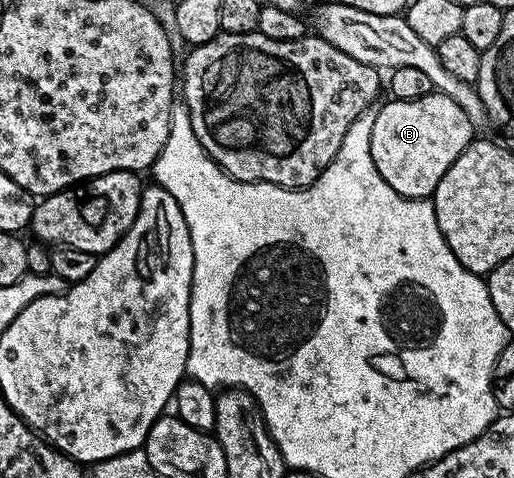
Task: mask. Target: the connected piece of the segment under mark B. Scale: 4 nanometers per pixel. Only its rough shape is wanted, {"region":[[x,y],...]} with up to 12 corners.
{"region":[[434,93],[373,115],[375,169],[429,199],[475,138],[467,113]]}

